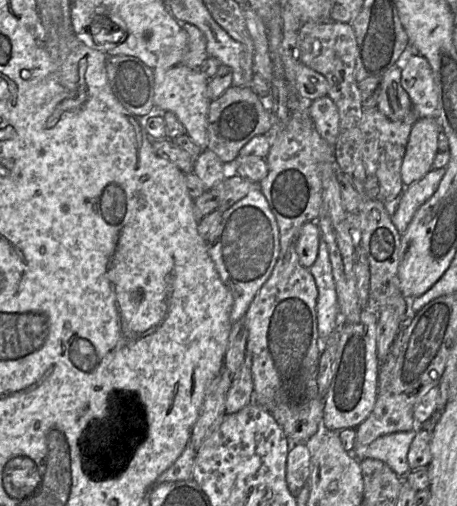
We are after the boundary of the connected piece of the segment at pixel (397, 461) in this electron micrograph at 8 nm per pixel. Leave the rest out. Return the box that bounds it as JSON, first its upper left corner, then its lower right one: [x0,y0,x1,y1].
[354,414,441,477]

